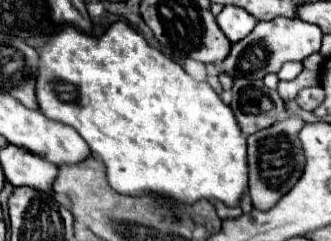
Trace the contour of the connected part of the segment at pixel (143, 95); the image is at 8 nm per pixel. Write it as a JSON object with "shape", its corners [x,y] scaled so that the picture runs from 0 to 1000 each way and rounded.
{"shape":[[[375,83],[344,91],[308,149],[272,149],[260,133],[242,133],[224,108],[187,116],[175,141],[163,141],[121,207],[115,207],[115,315],[109,315],[109,415],[115,415],[115,456],[157,498],[193,506],[218,523],[272,606],[272,622],[314,672],[320,689],[320,739],[326,763],[363,797],[363,805],[441,805],[441,797],[477,797],[502,822],[526,822],[556,846],[580,846],[604,822],[634,822],[634,830],[671,830],[683,855],[713,855],[731,805],[743,797],[749,772],[749,689],[743,689],[743,573],[725,556],[725,523],[713,523],[713,490],[683,440],[665,398],[634,365],[628,340],[598,340],[580,315],[556,299],[556,282],[526,257],[520,241],[495,232],[483,207],[459,199],[435,149],[423,149],[393,100]]]}

